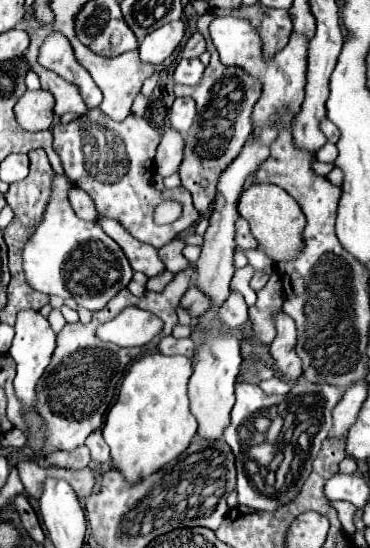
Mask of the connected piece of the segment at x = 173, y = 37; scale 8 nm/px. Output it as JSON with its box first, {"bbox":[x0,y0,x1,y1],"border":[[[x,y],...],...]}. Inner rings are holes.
{"bbox":[139,21,185,65],"border":[[[171,21],[169,25],[163,25],[161,29],[149,33],[139,45],[141,61],[153,63],[153,65],[163,63],[179,47],[183,35],[185,35],[183,21]]]}

